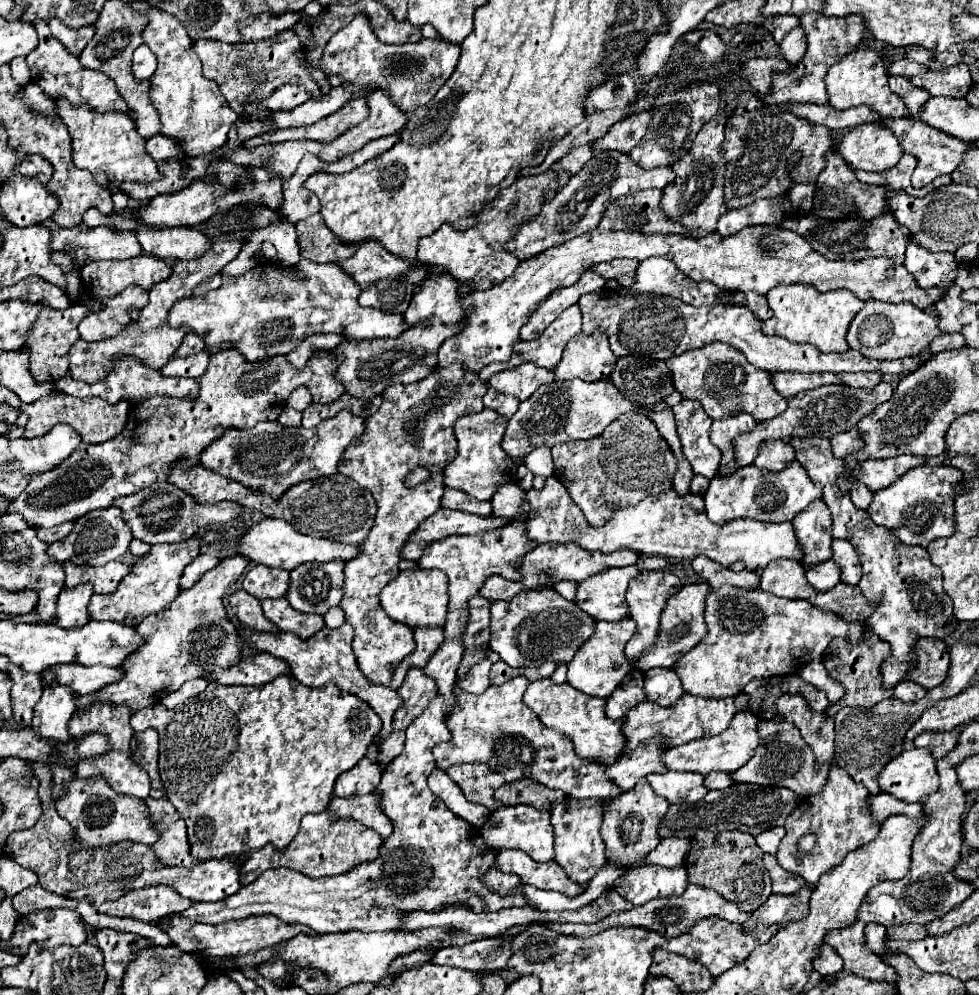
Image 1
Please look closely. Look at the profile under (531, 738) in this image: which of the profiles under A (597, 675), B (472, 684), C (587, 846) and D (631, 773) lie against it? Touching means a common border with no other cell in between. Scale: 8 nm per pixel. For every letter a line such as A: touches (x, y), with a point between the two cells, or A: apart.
A: apart
B: touches (470, 691)
C: touches (583, 798)
D: touches (611, 780)

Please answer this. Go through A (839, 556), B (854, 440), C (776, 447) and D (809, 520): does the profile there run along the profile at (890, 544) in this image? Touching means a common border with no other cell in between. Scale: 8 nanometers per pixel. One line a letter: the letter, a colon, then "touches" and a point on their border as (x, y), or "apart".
A: touches (857, 555)
B: touches (832, 451)
C: touches (793, 449)
D: touches (830, 516)

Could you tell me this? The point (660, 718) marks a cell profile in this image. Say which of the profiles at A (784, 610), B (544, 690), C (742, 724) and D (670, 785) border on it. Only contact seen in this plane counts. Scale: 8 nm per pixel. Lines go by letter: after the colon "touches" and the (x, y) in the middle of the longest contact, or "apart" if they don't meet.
A: touches (707, 696)
B: touches (621, 735)
C: touches (703, 737)
D: apart

